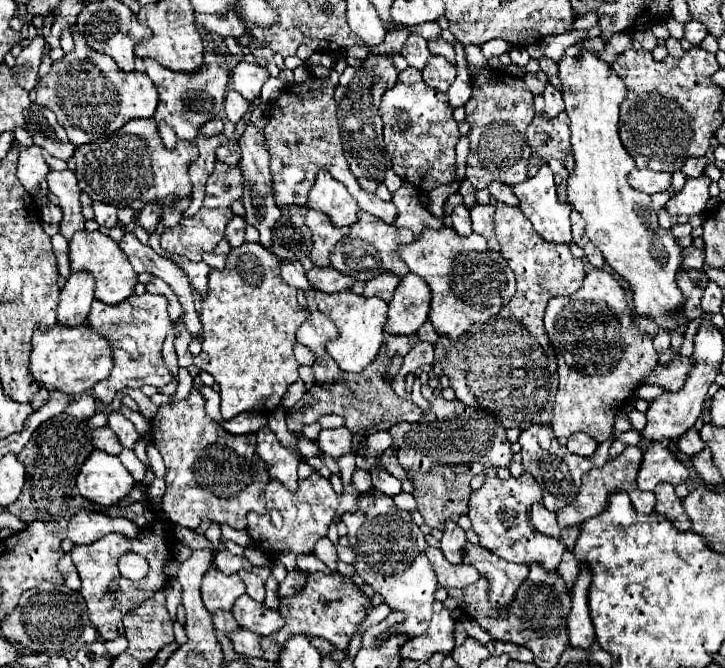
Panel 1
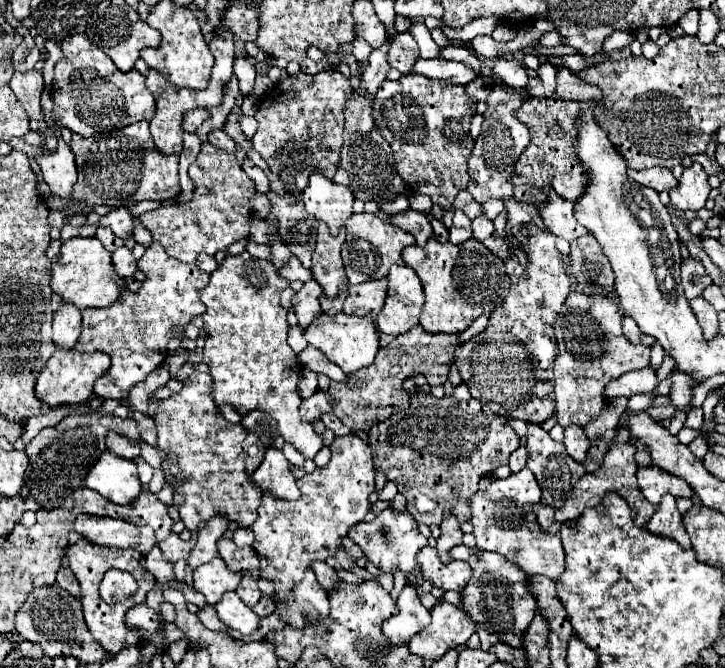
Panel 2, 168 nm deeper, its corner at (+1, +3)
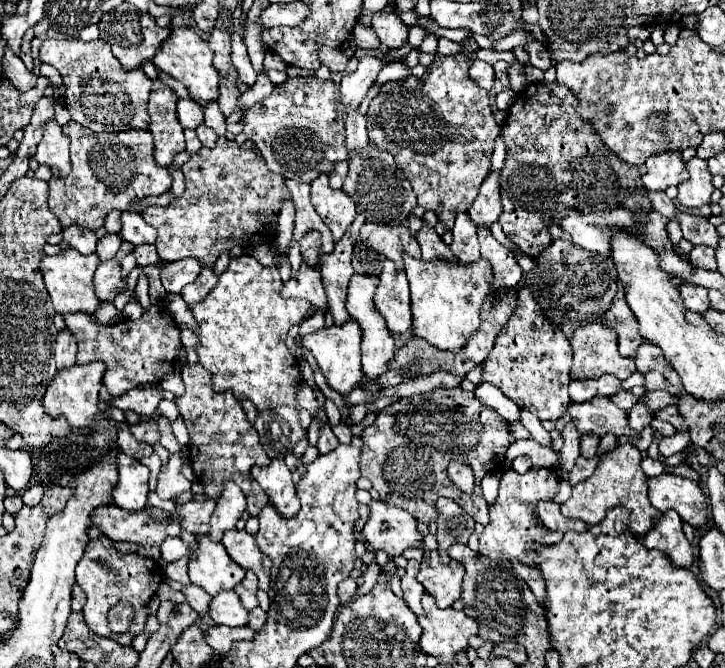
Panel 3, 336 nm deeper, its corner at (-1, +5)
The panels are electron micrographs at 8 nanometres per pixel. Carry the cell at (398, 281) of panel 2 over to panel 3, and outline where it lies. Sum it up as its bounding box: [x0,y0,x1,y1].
[374,263,412,333]

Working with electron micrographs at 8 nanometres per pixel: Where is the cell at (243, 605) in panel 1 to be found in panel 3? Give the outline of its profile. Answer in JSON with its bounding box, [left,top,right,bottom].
[208,591,248,627]

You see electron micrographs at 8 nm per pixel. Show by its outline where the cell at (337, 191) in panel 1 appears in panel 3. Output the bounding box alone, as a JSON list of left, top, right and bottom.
[310,173,356,243]

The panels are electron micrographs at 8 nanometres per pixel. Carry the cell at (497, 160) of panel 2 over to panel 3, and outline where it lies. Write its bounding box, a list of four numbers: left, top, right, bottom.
[468,169,502,227]

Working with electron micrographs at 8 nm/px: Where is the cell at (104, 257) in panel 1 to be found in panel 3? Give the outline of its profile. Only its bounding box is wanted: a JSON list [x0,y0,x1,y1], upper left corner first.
[40,249,100,315]

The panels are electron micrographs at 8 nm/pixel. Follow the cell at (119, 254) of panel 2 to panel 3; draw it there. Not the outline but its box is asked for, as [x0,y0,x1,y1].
[94,259,128,301]

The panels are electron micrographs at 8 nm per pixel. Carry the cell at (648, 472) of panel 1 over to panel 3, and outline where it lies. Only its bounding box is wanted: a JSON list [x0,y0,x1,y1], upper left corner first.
[648,473,708,527]

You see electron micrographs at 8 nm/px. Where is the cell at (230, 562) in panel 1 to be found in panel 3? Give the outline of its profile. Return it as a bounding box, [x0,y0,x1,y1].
[222,531,270,591]

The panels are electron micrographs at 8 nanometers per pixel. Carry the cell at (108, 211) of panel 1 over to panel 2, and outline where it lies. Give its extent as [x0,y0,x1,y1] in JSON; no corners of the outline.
[100,209,136,239]

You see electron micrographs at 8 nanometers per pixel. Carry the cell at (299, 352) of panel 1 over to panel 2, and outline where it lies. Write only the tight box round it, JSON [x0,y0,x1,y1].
[297,347,348,383]

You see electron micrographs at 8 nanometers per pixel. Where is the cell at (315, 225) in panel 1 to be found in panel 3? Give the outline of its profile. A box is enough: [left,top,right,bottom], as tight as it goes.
[318,233,354,325]

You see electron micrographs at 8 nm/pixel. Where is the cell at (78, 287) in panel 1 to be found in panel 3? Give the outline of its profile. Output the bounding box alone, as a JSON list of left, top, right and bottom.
[54,329,76,369]

